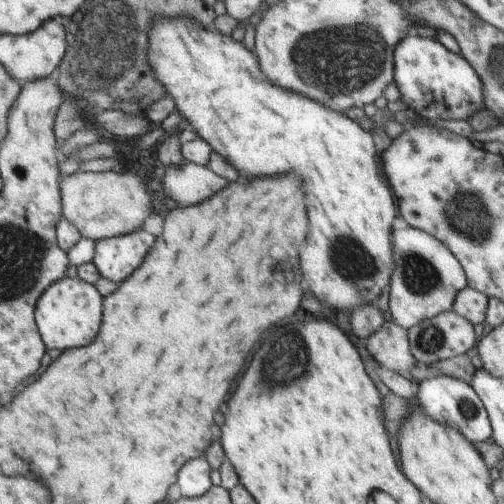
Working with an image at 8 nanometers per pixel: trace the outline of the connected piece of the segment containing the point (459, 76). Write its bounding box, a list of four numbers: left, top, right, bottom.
[393,34,486,120]

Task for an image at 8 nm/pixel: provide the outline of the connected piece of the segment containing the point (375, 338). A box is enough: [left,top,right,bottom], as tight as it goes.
[368,321,418,375]

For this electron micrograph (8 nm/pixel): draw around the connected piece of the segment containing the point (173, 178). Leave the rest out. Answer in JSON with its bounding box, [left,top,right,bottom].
[160,160,228,204]

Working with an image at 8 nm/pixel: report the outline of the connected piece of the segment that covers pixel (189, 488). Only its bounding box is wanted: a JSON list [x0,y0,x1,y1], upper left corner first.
[174,456,212,498]

